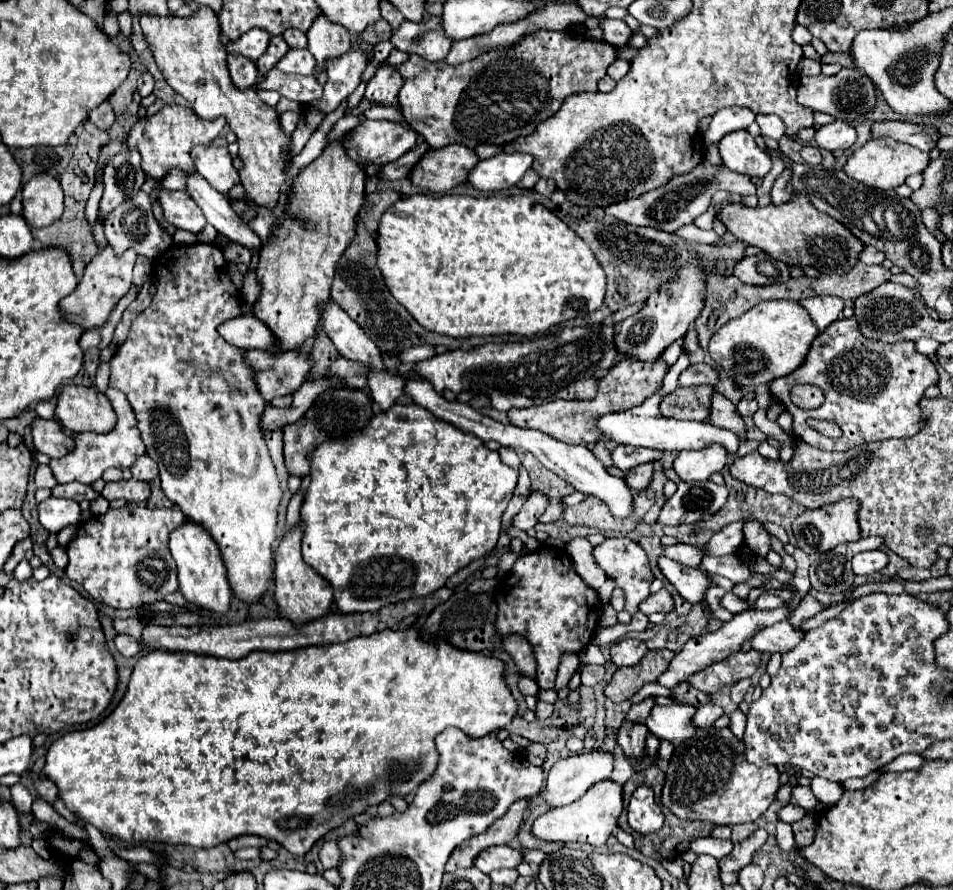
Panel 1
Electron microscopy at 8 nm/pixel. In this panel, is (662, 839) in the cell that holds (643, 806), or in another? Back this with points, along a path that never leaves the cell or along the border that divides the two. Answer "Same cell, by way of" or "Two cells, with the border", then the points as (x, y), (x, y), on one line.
Two cells, with the border (628, 811), (629, 826), (634, 831), (647, 835), (657, 832), (657, 830), (664, 826), (662, 807)

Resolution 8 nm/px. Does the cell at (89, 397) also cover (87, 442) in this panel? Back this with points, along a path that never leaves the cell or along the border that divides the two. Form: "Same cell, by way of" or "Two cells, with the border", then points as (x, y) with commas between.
Two cells, with the border (72, 434), (83, 432), (108, 434), (113, 430), (117, 417), (105, 393)

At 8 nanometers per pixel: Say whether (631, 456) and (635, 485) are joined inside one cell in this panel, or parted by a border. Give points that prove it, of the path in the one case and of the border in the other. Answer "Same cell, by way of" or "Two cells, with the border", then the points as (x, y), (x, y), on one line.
Two cells, with the border (626, 473), (629, 470), (631, 470), (631, 468), (634, 468), (635, 466), (640, 466), (644, 463), (654, 463), (656, 465)

